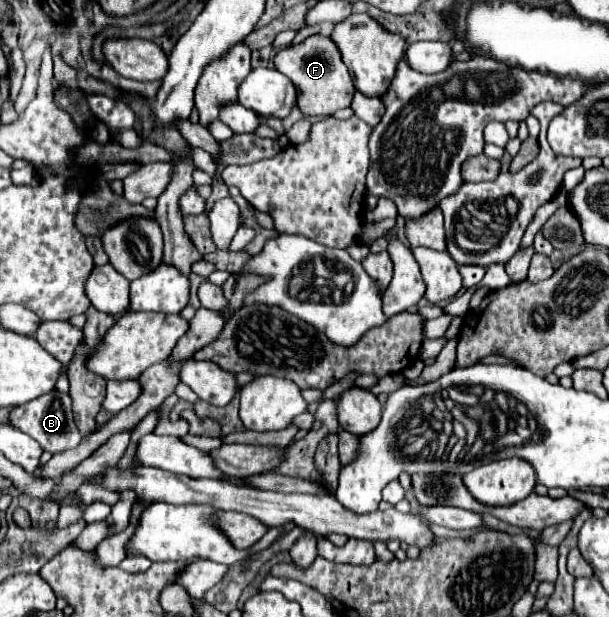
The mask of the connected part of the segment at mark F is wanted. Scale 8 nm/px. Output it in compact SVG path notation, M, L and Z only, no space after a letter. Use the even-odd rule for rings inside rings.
M315 34L309 36L301 44L293 44L289 48L283 48L275 56L275 68L285 74L295 86L297 86L297 106L307 116L331 116L341 108L347 108L353 100L355 86L349 76L347 66L341 60L341 54L333 40L327 36Z

